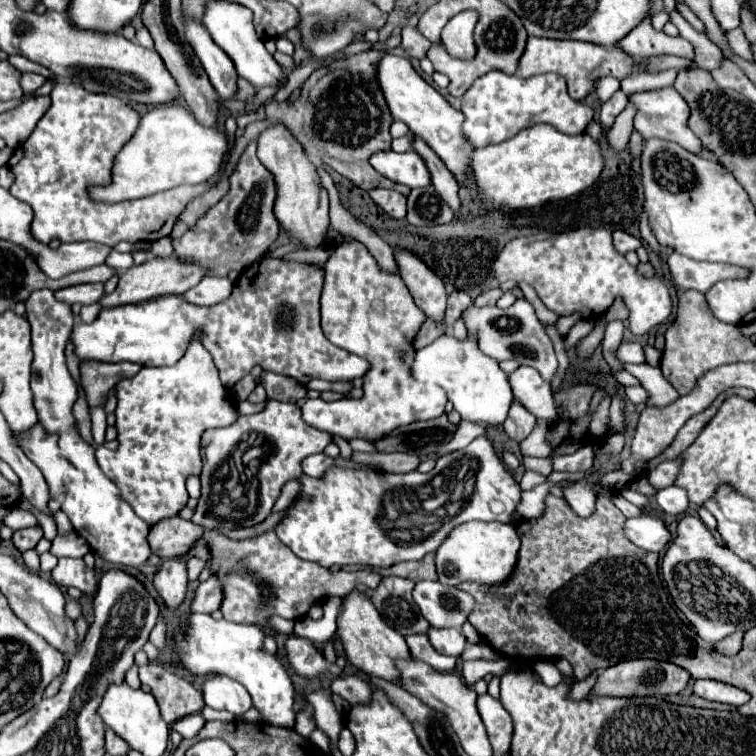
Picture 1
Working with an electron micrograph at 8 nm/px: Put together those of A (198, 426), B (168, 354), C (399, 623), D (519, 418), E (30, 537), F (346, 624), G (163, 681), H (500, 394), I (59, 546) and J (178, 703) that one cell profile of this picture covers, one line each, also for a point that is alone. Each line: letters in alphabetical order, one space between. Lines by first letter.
A
B
C
D
E
F
G J
H
I

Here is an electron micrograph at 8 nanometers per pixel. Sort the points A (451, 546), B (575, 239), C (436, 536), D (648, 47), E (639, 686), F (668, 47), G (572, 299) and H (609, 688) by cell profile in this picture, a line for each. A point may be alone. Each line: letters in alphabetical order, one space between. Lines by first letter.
A
B G
C
D F
E H

